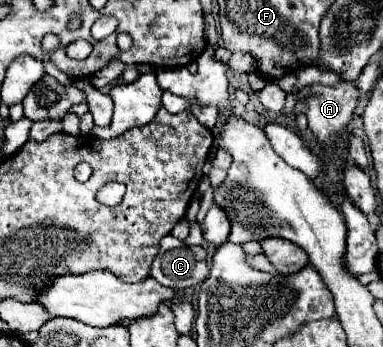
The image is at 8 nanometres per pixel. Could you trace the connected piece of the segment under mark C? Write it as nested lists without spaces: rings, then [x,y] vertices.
[[[168,234],[160,240],[160,252],[150,266],[150,276],[168,288],[192,288],[206,280],[208,270],[202,246],[186,246]]]

